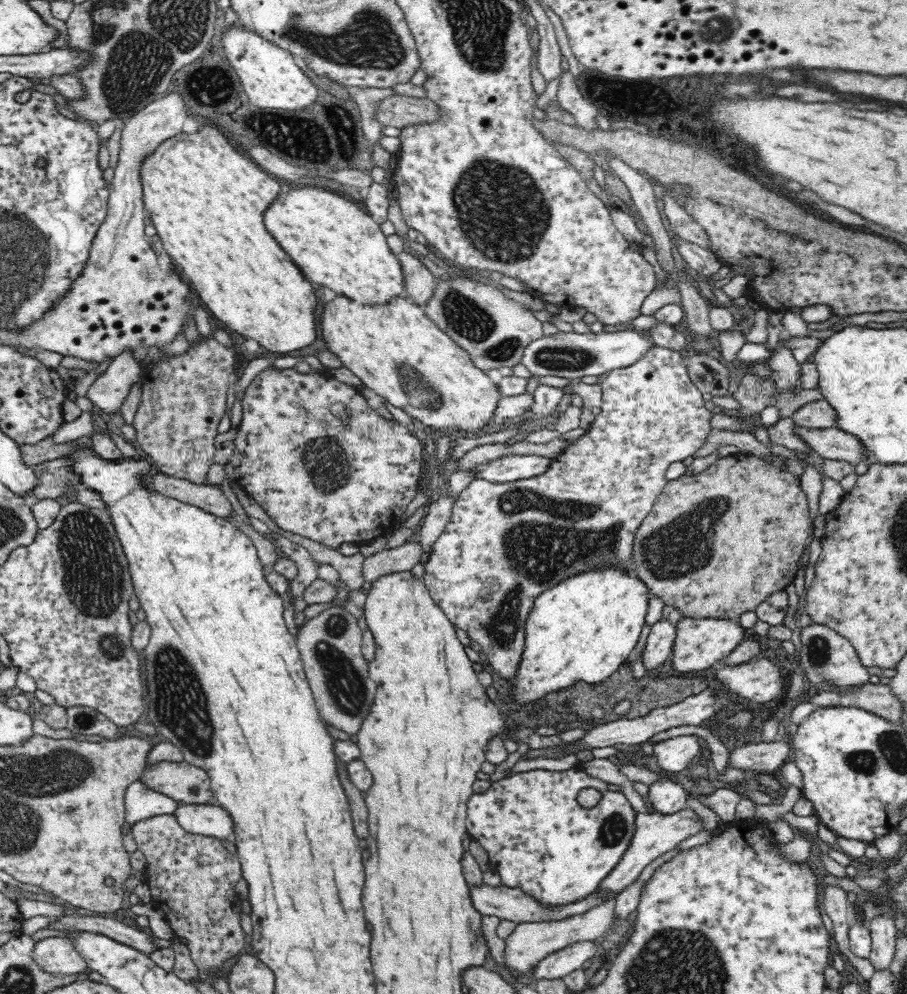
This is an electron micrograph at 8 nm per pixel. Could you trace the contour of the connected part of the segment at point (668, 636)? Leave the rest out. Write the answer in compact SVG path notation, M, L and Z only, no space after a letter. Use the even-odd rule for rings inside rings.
M662 617L652 624L643 655L647 670L660 666L673 653L676 624Z

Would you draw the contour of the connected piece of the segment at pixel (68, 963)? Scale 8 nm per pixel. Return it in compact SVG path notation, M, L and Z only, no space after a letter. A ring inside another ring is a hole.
M55 935L54 938L44 938L37 942L35 950L33 957L36 963L51 974L80 975L87 967L81 952L67 937Z

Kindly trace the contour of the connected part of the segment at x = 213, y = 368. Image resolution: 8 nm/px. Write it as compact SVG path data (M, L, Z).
M199 336L181 354L168 355L166 348L160 350L160 354L162 356L158 361L142 367L142 377L138 380L141 384L141 398L132 424L136 439L132 444L151 463L155 472L188 480L198 486L206 485L206 475L215 456L217 429L226 414L230 374L234 374L238 354L234 345L226 346L216 341L213 336Z

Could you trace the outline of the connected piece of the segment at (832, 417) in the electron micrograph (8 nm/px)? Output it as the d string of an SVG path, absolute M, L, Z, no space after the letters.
M815 400L805 404L793 414L794 423L800 427L824 429L838 427L838 415L826 400Z

